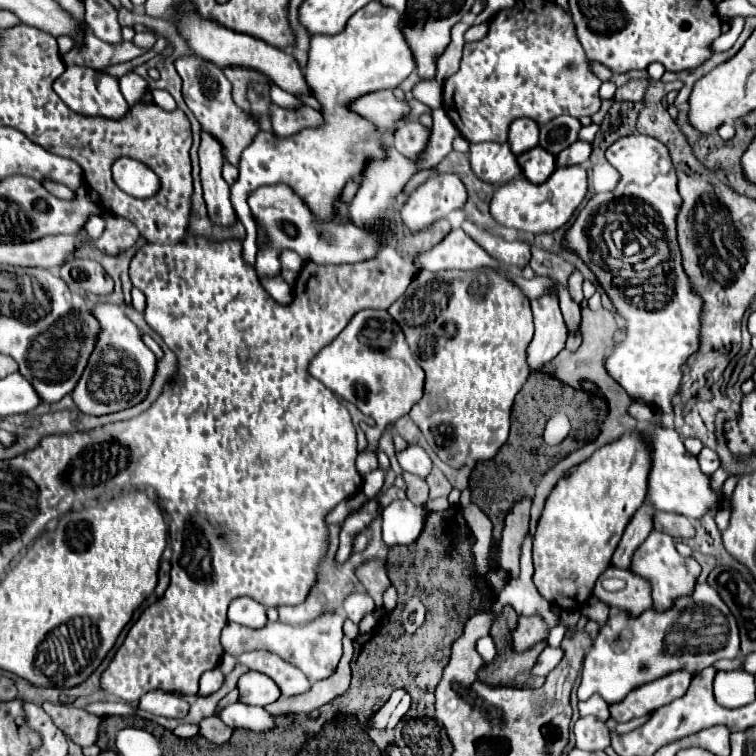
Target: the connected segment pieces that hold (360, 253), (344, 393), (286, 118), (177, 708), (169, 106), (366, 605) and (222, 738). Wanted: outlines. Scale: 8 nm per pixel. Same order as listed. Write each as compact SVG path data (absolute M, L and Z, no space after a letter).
M283 184L277 186L263 186L257 188L249 194L247 204L251 208L251 214L257 222L257 226L263 228L265 232L265 244L259 244L257 252L257 276L259 278L271 278L281 274L281 252L283 250L293 250L297 252L305 262L341 262L343 254L339 246L355 246L355 262L373 258L381 248L363 248L363 246L379 246L377 238L373 234L357 228L355 224L341 224L341 222L317 222L313 220L309 208L305 202L289 188Z
M387 310L357 312L333 342L311 358L307 370L335 396L355 404L365 416L371 416L381 430L405 416L423 396L423 370L413 360L399 324Z
M277 104L271 108L271 126L273 132L279 136L291 136L299 132L301 128L307 126L319 126L323 122L321 112L309 108L309 106L299 106L297 110L285 110Z
M163 690L147 692L139 700L139 708L155 716L165 716L165 718L185 718L189 712L189 704L183 696L173 696Z
M152 90L154 103L166 111L173 111L177 108L174 98L165 90Z
M353 592L345 598L345 612L347 618L351 618L355 624L363 618L363 614L371 612L375 608L373 598L369 594L361 594L361 592Z
M211 716L211 718L201 720L199 728L201 728L199 734L203 738L207 738L209 742L213 742L213 744L225 744L231 738L231 732L233 732L217 716Z

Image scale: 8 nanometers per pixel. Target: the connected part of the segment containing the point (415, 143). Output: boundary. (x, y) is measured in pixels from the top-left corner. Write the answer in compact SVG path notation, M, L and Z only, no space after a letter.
M405 122L401 128L397 128L393 136L393 146L407 158L419 158L419 154L425 152L425 142L429 142L429 134L431 128L423 126L421 122Z

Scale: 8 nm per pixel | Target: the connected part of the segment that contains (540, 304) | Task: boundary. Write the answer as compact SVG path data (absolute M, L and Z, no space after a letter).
M555 294L533 300L531 310L535 318L535 336L527 346L527 364L531 372L541 372L565 348L567 326Z

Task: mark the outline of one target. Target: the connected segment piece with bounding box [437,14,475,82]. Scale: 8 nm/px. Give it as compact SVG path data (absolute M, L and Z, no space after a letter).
M473 14L465 16L459 24L453 26L451 30L451 44L447 46L447 50L439 56L437 60L437 68L439 68L439 82L445 82L449 76L453 76L459 70L459 60L461 60L461 50L465 44L465 30L473 24Z

